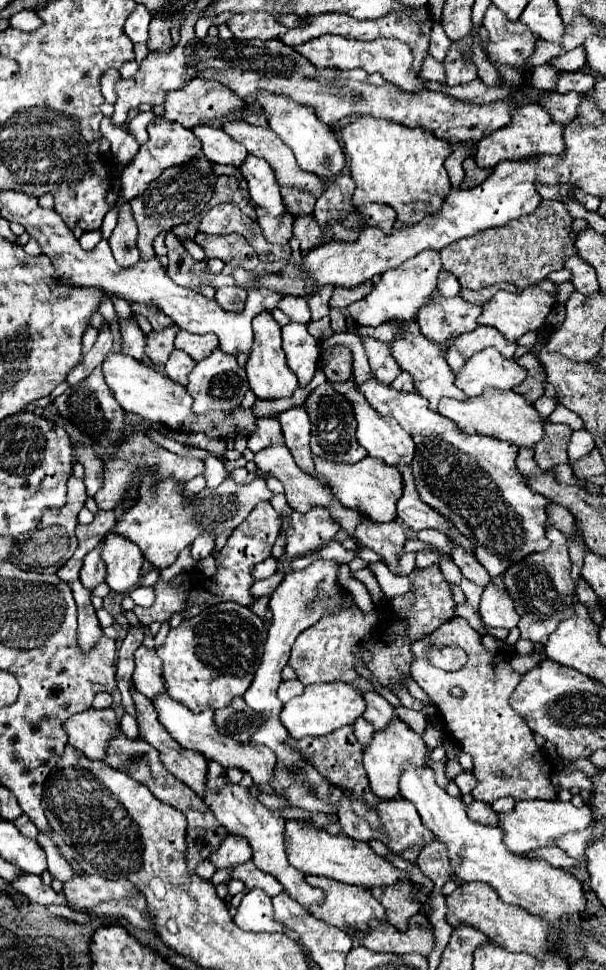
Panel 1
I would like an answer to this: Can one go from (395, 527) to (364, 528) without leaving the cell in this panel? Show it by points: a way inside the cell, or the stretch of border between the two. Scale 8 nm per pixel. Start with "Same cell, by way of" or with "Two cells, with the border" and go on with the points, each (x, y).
Same cell, by way of (370, 525)

